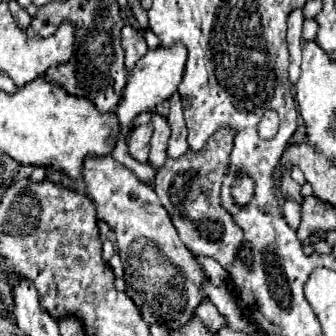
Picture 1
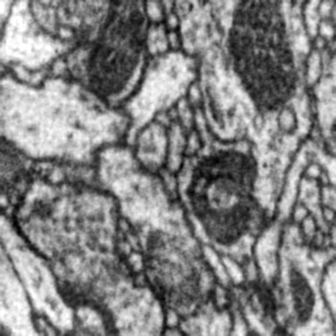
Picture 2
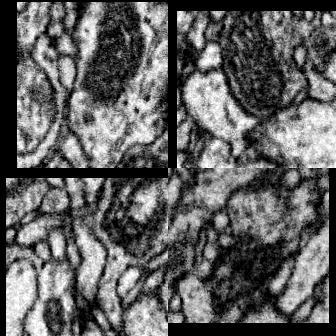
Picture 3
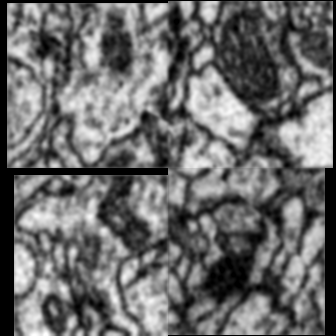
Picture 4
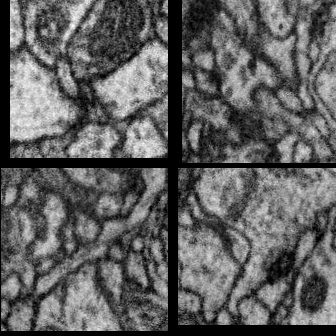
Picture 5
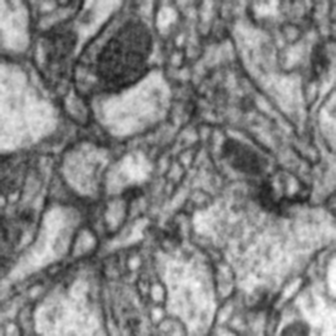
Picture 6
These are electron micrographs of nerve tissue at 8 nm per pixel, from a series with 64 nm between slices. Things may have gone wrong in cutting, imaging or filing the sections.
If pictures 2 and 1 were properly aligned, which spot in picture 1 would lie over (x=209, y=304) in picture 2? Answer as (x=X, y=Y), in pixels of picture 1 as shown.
(x=193, y=306)

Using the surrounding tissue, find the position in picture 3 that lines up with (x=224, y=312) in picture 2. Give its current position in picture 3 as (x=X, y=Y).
(x=135, y=325)

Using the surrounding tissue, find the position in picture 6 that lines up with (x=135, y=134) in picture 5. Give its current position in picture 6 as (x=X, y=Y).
(x=132, y=159)

